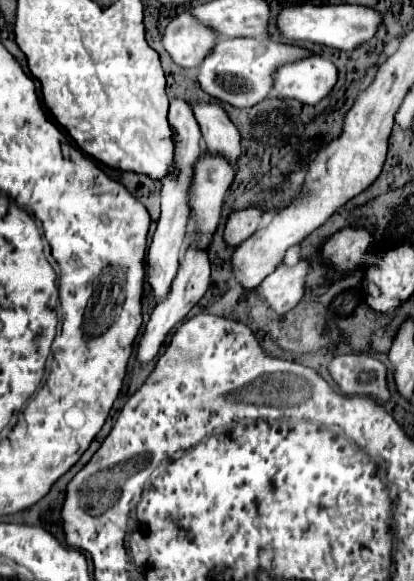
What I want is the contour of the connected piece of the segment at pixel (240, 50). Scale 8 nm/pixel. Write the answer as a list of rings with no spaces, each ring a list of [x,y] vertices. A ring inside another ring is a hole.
[[[269,36],[259,40],[257,38],[225,38],[217,42],[215,50],[199,66],[199,84],[203,92],[231,106],[239,106],[239,108],[255,106],[257,102],[265,100],[271,94],[273,74],[277,72],[277,68],[291,62],[299,62],[307,56],[311,56],[309,50],[293,44],[275,42]]]

